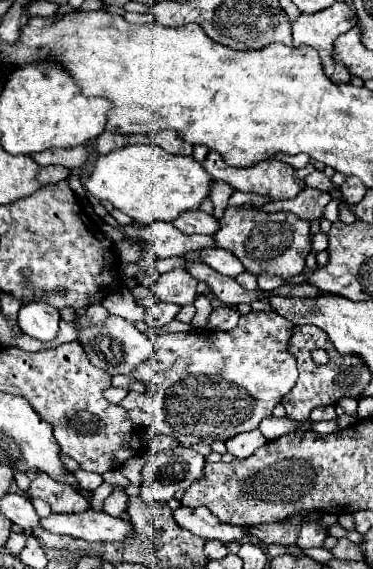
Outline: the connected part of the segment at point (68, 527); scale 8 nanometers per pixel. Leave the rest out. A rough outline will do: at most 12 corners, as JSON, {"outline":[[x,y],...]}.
{"outline":[[85,510],[43,518],[53,534],[87,542],[125,540],[129,522]]}

